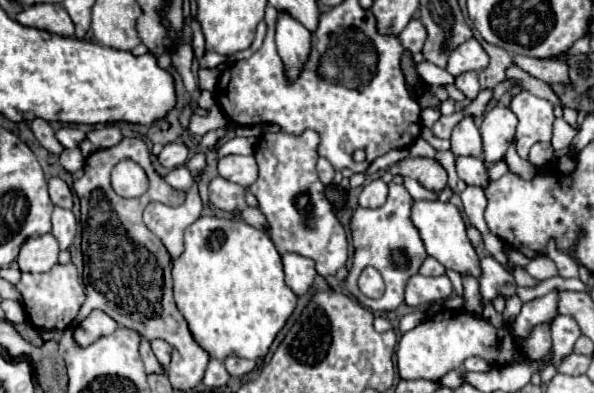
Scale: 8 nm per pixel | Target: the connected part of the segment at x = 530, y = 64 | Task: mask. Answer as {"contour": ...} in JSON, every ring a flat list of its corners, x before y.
{"contour":[[515,57,513,59,521,69,525,69,529,75,543,79,551,85,571,85,569,73,567,73,567,63,553,61,553,59,533,59,533,57]]}

